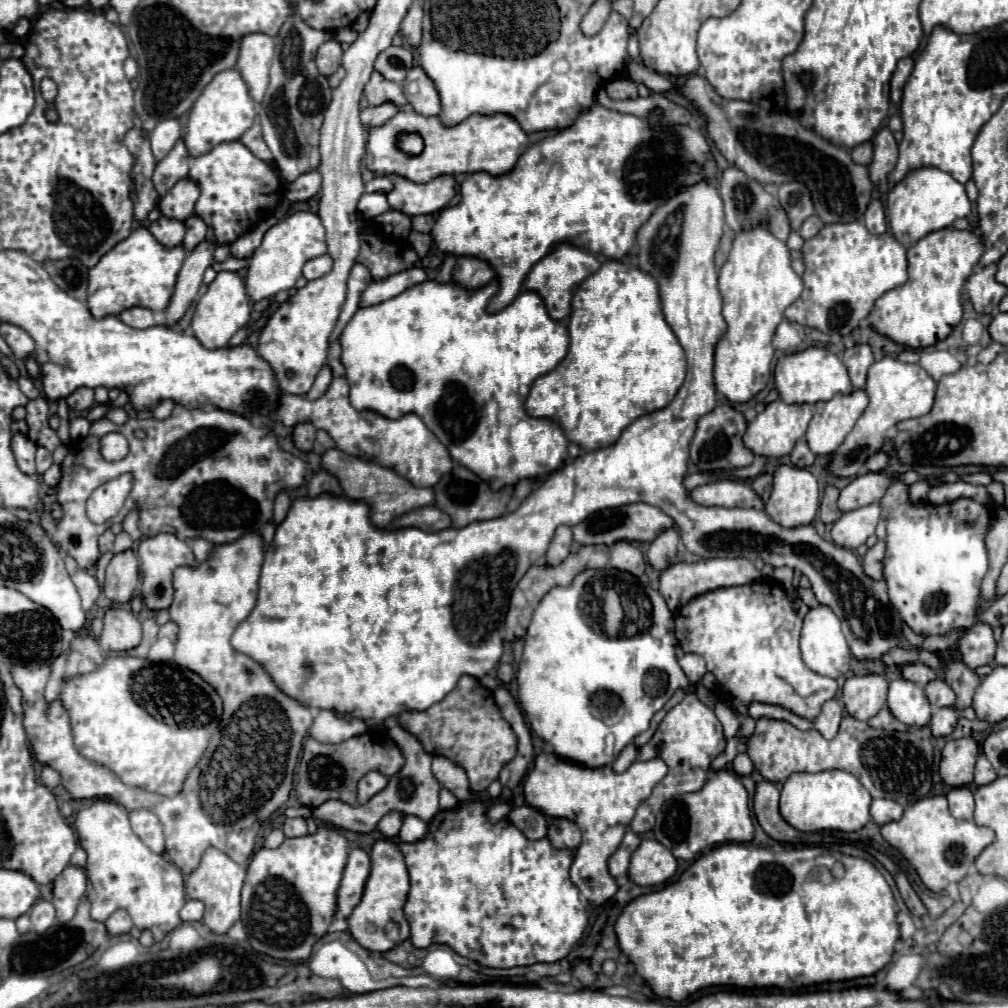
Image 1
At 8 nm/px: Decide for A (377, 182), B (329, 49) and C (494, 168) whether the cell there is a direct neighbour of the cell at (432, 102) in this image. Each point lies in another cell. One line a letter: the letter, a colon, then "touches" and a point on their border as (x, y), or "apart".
A: apart
B: apart
C: touches (421, 114)

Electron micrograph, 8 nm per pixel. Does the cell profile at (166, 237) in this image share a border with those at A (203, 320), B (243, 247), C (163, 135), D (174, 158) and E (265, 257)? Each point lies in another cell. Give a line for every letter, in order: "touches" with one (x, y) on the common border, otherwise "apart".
A: apart
B: apart
C: apart
D: apart
E: apart

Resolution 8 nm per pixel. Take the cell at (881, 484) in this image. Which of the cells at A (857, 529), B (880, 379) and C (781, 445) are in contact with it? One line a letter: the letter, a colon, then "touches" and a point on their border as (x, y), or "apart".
A: touches (860, 507)
B: touches (861, 474)
C: apart

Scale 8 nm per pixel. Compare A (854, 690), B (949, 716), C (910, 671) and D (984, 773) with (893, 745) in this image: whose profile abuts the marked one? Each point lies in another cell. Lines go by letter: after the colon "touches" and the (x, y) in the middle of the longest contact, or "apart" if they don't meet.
A: touches (855, 717)
B: touches (931, 732)
C: apart
D: apart

